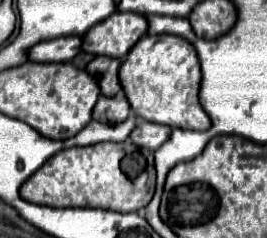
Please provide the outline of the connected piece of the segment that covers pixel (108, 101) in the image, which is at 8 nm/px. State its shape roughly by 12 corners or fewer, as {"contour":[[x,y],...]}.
{"contour":[[101,96],[93,120],[123,122],[129,102],[119,96]]}

